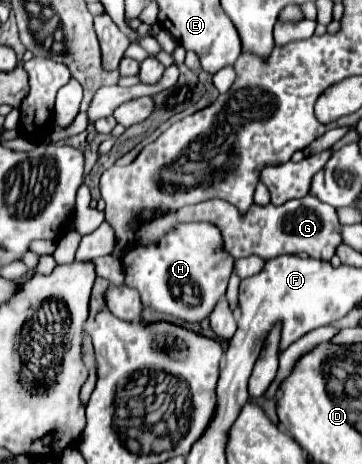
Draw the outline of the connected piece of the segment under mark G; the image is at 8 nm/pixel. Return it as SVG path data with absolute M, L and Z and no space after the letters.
M306 194L304 198L298 198L298 200L288 200L282 206L252 204L246 214L240 214L238 208L218 198L194 204L194 206L184 206L174 214L168 214L168 216L162 216L160 220L144 224L136 234L136 242L152 244L154 240L158 240L158 236L172 232L178 224L184 224L184 222L212 222L214 226L218 226L218 230L222 232L222 248L234 258L256 254L264 260L270 260L282 254L308 254L310 258L330 260L338 244L342 242L336 210L320 202L312 194Z

